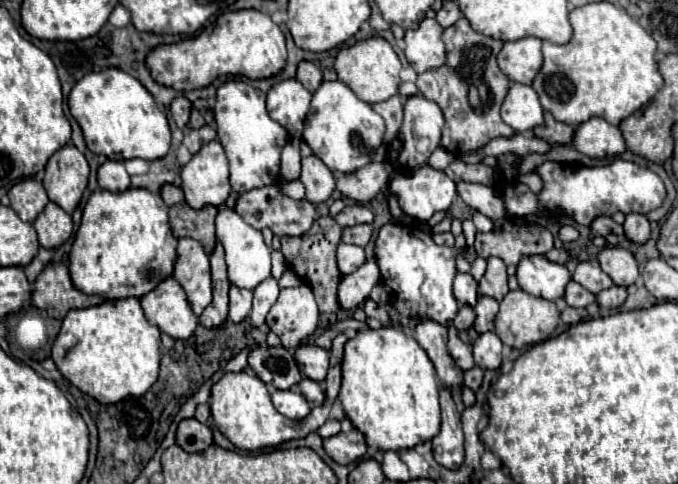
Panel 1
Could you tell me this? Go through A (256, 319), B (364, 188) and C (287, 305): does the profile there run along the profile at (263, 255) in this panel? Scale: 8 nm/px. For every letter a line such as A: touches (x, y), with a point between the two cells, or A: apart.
A: touches (260, 282)
B: apart
C: apart

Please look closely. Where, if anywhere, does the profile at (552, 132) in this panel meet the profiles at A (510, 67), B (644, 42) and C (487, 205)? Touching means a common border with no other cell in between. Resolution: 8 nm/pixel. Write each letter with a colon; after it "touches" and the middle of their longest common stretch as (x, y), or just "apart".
A: apart
B: touches (558, 120)
C: apart

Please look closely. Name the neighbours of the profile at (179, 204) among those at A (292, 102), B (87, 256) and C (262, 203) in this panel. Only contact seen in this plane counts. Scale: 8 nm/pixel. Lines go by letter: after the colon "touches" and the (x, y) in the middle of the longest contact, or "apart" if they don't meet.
A: apart
B: touches (167, 216)
C: apart

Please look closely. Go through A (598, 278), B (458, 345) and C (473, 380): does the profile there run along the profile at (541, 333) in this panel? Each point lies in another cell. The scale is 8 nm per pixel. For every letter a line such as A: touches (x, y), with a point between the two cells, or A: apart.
A: apart
B: apart
C: apart

